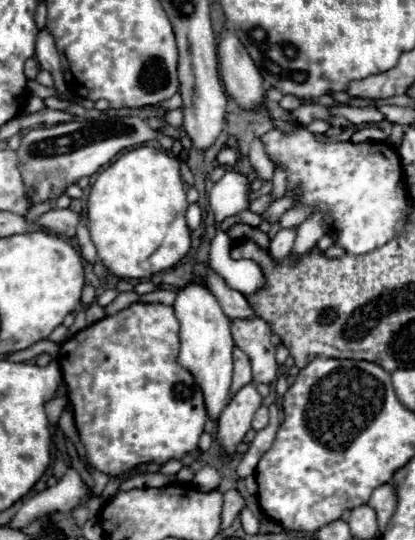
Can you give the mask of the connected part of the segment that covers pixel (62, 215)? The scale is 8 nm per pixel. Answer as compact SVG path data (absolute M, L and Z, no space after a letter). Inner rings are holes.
M50 209L48 213L44 213L42 217L38 217L36 225L40 227L48 227L52 231L58 233L66 233L70 237L76 235L76 225L78 225L78 213L70 211L70 209Z

